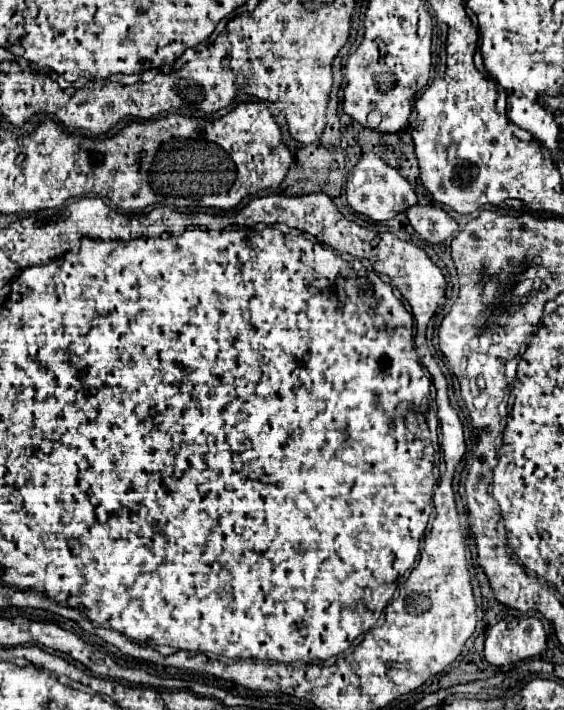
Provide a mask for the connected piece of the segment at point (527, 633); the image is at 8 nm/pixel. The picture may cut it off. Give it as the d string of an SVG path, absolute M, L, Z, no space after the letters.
M520 618L516 626L508 628L498 622L486 636L484 658L492 666L508 666L528 660L546 650L546 634L538 618Z

